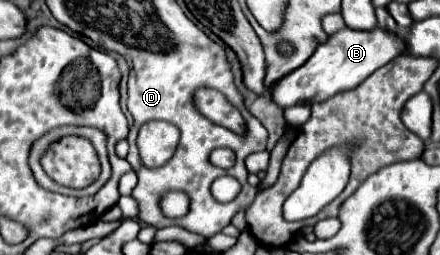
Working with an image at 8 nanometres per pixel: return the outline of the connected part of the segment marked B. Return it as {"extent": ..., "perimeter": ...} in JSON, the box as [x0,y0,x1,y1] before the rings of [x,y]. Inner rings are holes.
{"extent":[271,28,405,108],"perimeter":[[[345,28],[329,36],[325,44],[319,44],[319,48],[311,54],[311,58],[305,64],[301,64],[281,80],[277,80],[271,88],[271,98],[281,108],[289,108],[301,102],[305,104],[317,96],[321,96],[321,102],[329,100],[339,92],[359,86],[369,74],[373,74],[377,68],[393,60],[403,48],[405,44],[401,38],[389,36],[389,32],[381,32],[379,28],[371,32]]]}

